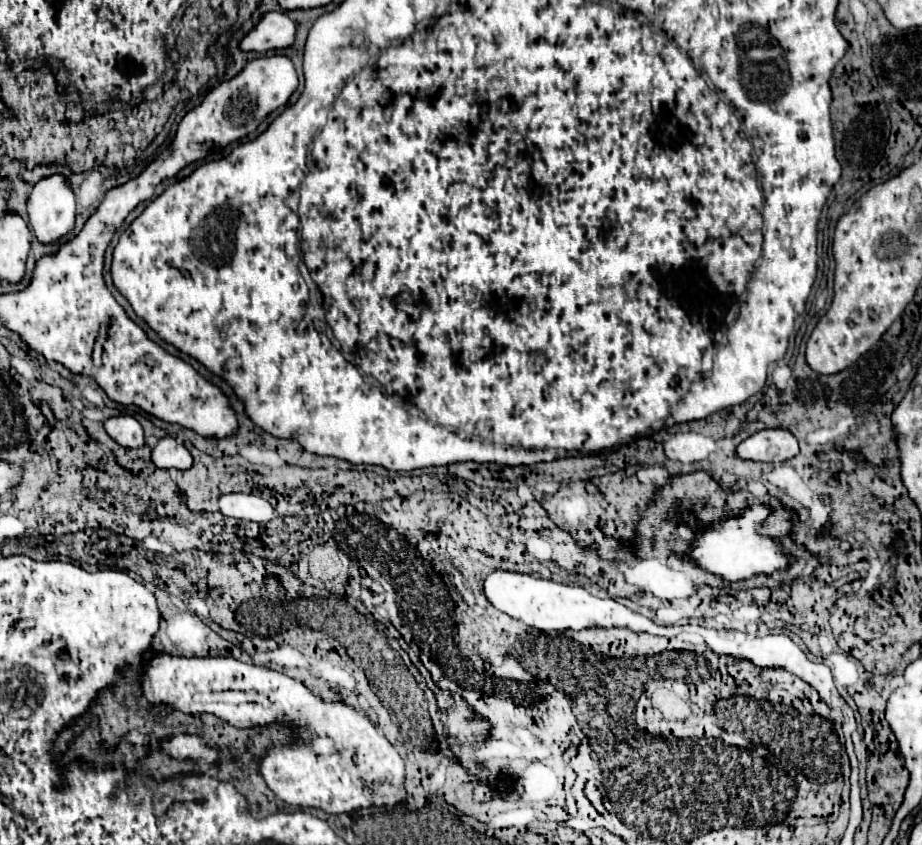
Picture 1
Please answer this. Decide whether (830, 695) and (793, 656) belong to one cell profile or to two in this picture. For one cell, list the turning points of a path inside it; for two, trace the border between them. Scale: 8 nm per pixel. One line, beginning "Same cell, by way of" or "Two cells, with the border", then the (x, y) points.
Same cell, by way of (811, 677)

